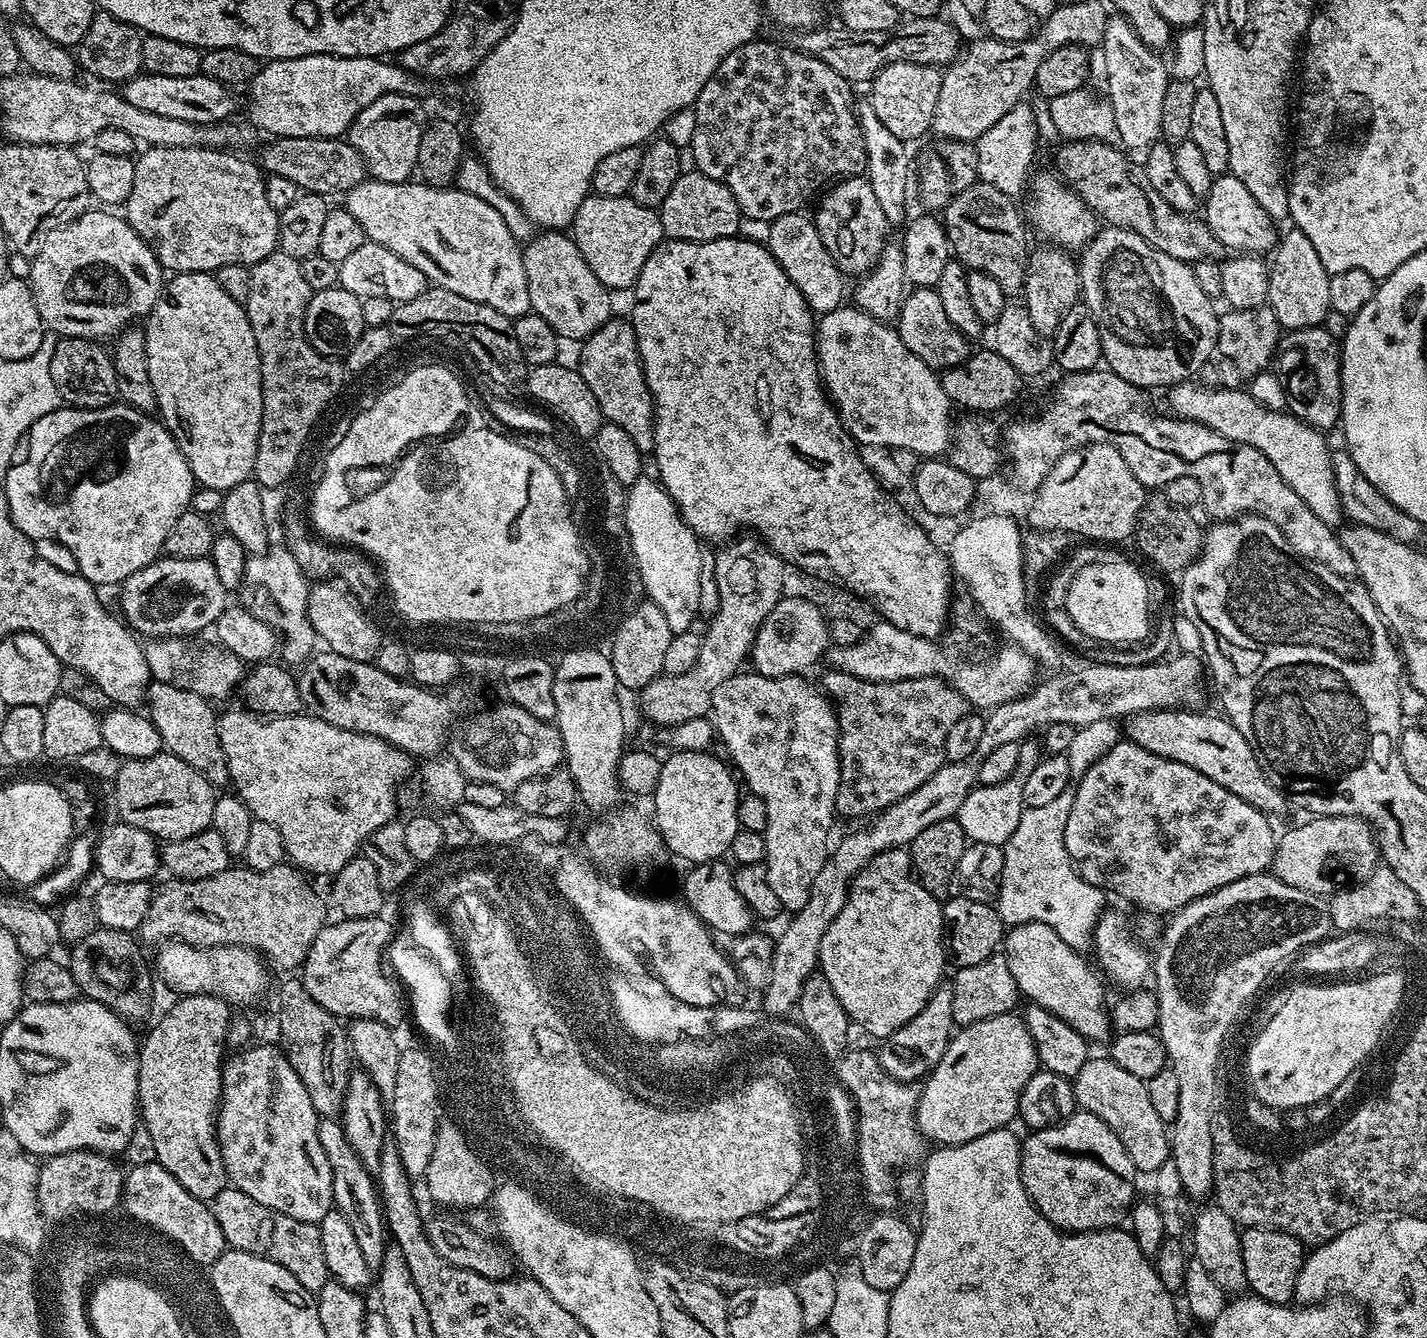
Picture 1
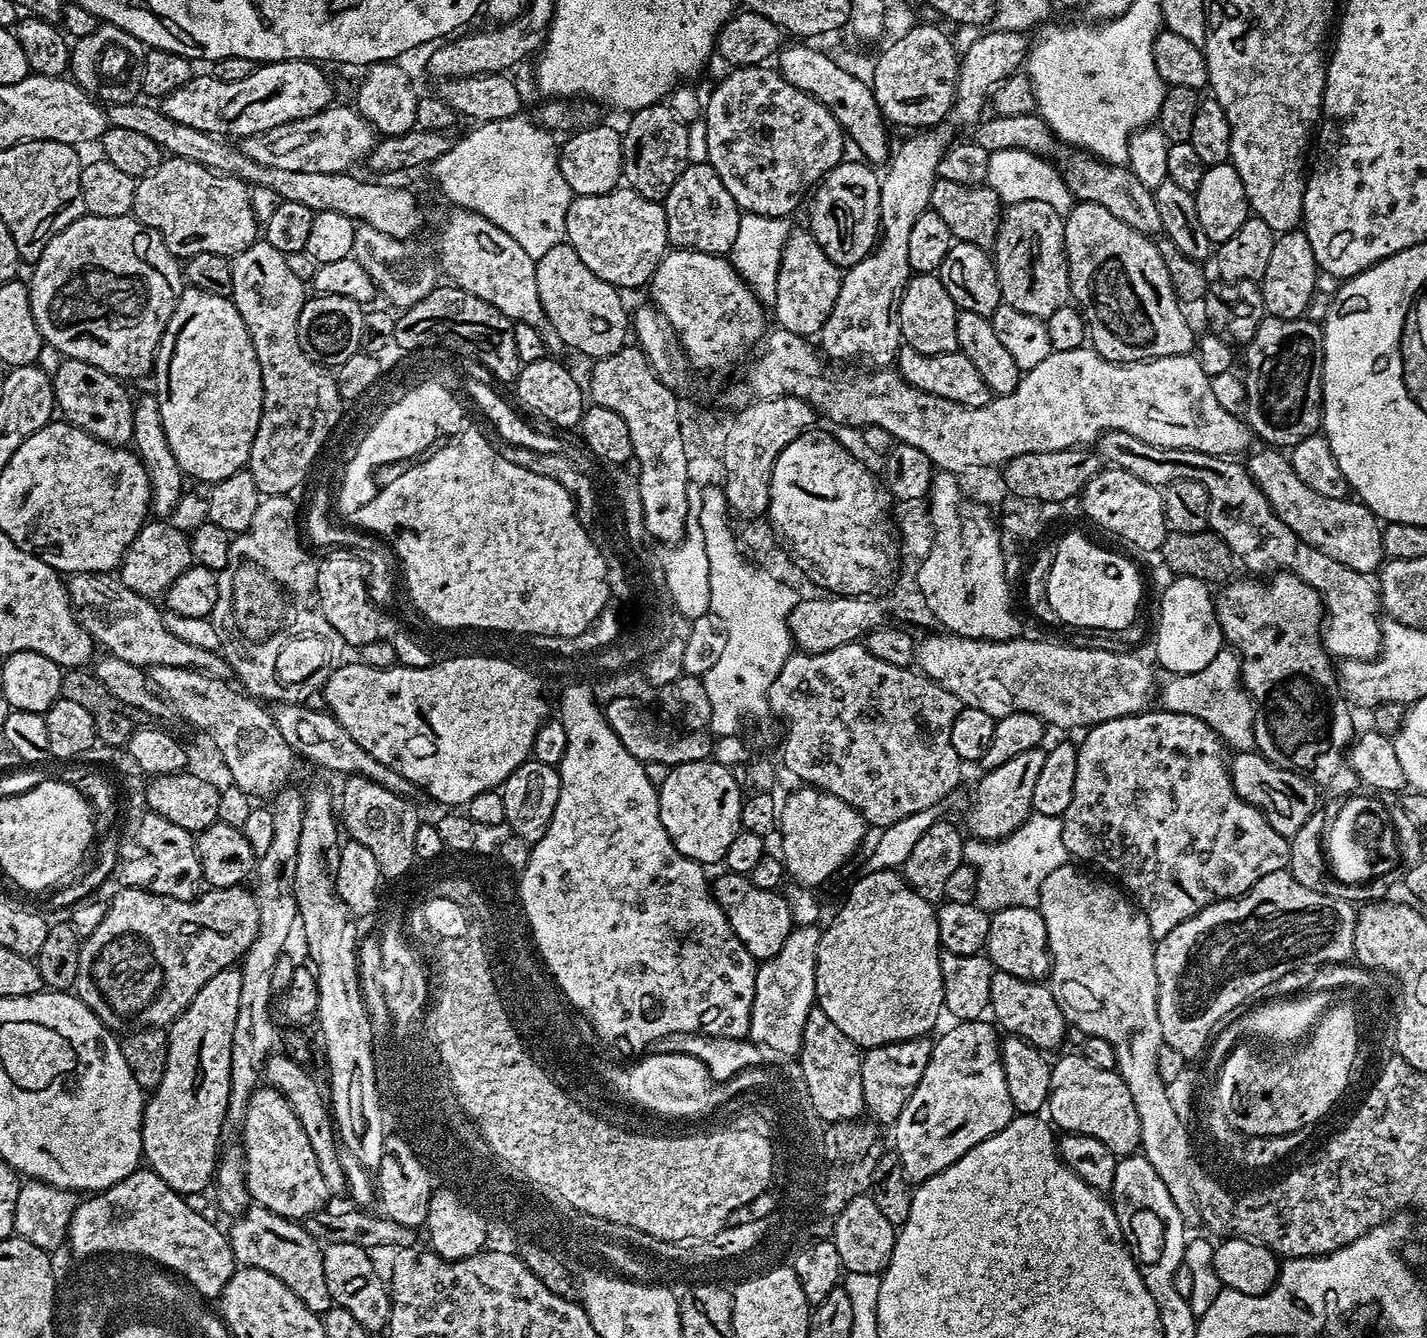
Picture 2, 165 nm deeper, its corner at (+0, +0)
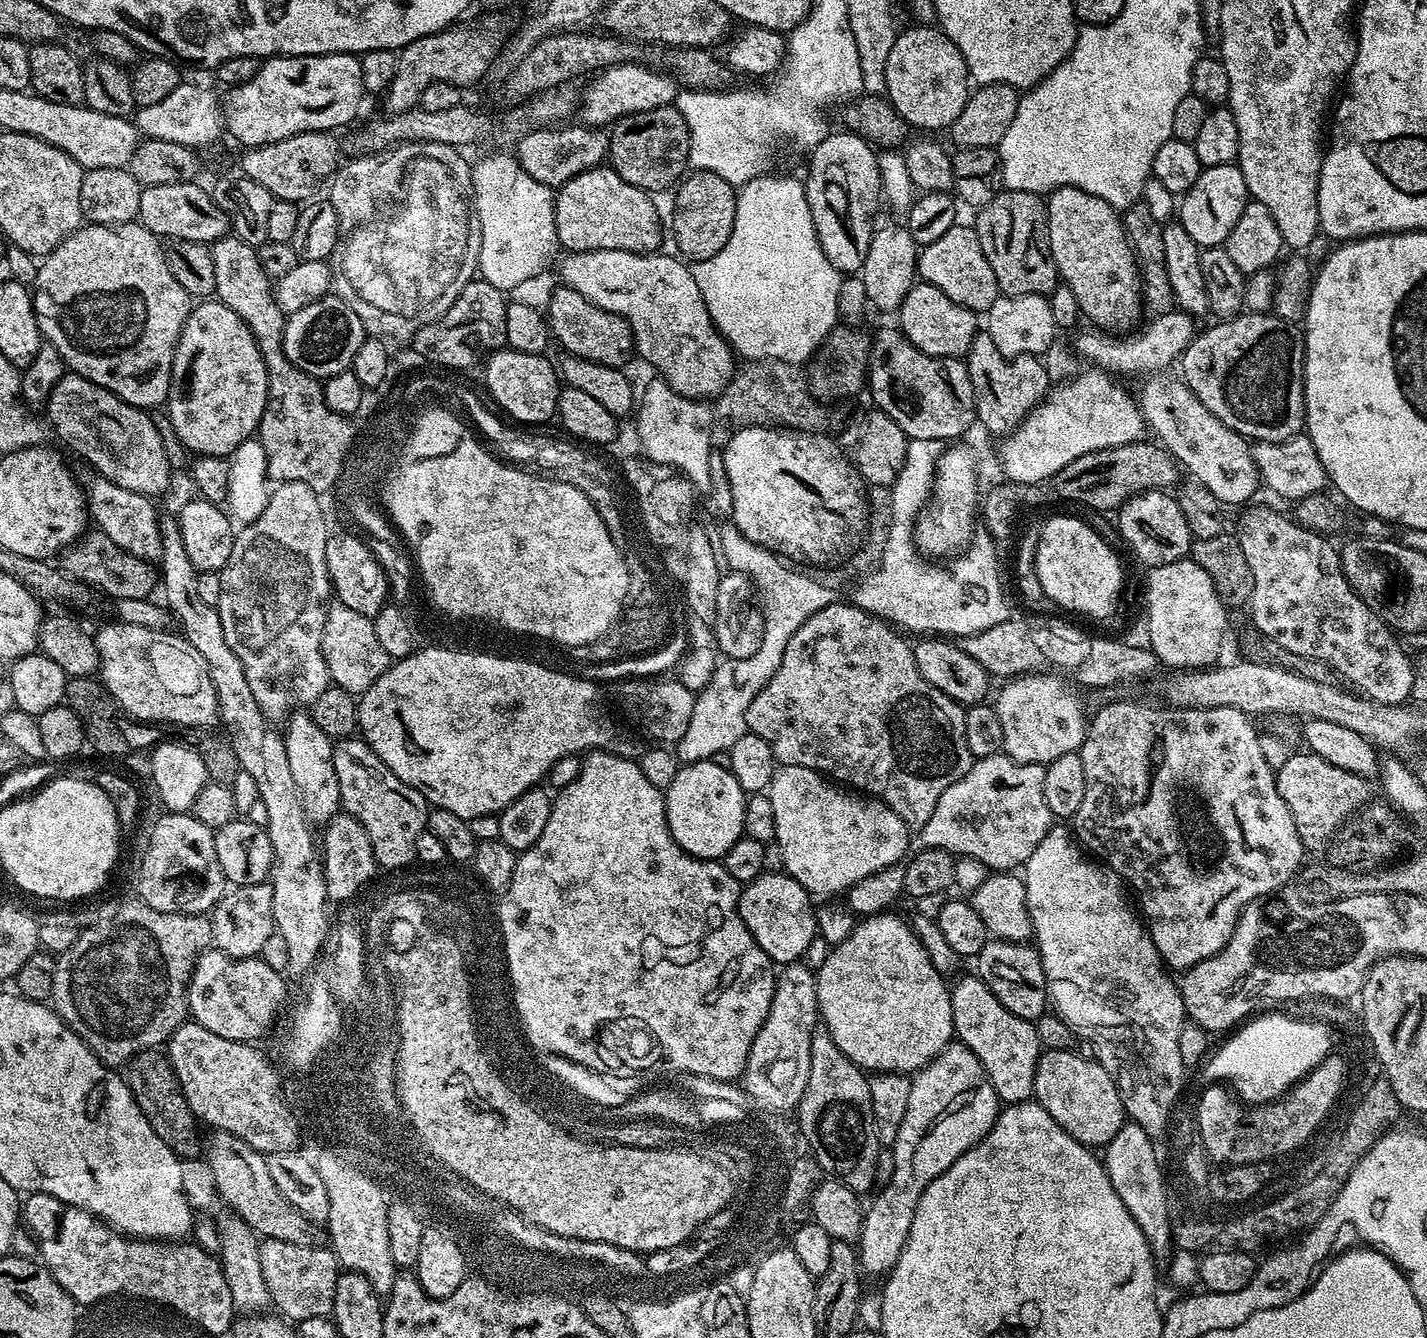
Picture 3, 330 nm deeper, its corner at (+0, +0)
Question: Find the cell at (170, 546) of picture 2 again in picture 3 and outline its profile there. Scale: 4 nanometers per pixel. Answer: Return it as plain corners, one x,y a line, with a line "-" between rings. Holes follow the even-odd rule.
99,530
85,531
76,543
69,544
59,557
58,564
72,579
81,580
96,590
101,588
106,595
112,596
113,601
122,598
146,600
153,595
152,591
157,591
158,588
158,572
149,561
140,560
134,554
123,552

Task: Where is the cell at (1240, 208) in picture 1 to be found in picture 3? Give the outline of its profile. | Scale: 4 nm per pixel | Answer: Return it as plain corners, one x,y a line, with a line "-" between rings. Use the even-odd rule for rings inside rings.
1235,163
1210,166
1204,168
1198,182
1183,193
1178,204
1178,222
1201,249
1218,248
1227,241
1230,230
1234,230
1238,218
1242,218
1242,210
1249,202
1246,178
1242,178
1239,166

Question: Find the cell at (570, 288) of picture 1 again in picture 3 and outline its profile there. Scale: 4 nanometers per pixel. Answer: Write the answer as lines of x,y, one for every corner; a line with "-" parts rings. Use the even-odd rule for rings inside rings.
559,286
552,292
546,307
546,319
550,336
564,347
563,351
570,356
577,356
602,366
623,369
624,363
634,356
632,327
618,314
602,310
602,306
594,306
578,290
567,286

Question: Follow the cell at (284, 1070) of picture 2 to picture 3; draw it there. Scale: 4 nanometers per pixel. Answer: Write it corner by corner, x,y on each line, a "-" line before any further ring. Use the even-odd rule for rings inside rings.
193,1020
180,1024
166,1044
166,1055
175,1068
180,1088
197,1121
204,1123
205,1120
206,1123
213,1124
213,1129
221,1132
233,1132
259,1152
284,1154
295,1149
292,1147
300,1140
300,1132
296,1129
298,1120
293,1113
286,1111
276,1092
276,1086
282,1081
282,1074
276,1070
273,1061
261,1058
258,1052
256,1046
247,1042
218,1038
218,1034
210,1034
210,1030

